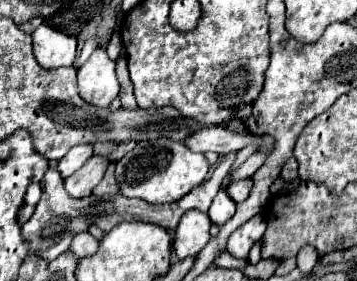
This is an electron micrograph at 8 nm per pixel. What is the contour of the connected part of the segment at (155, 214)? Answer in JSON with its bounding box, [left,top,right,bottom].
[22,151,236,251]

